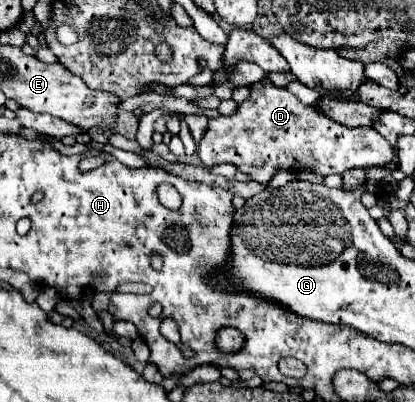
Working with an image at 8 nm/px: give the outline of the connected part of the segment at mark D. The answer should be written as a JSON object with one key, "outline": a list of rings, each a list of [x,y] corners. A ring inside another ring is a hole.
{"outline":[[[269,79],[251,87],[251,97],[239,105],[237,113],[209,119],[197,155],[205,167],[233,163],[239,171],[263,185],[269,183],[277,169],[309,169],[327,177],[331,173],[345,173],[353,167],[387,167],[397,161],[391,143],[373,127],[349,129],[335,123],[325,115],[319,115],[311,105],[303,105],[285,87],[273,85]]]}

